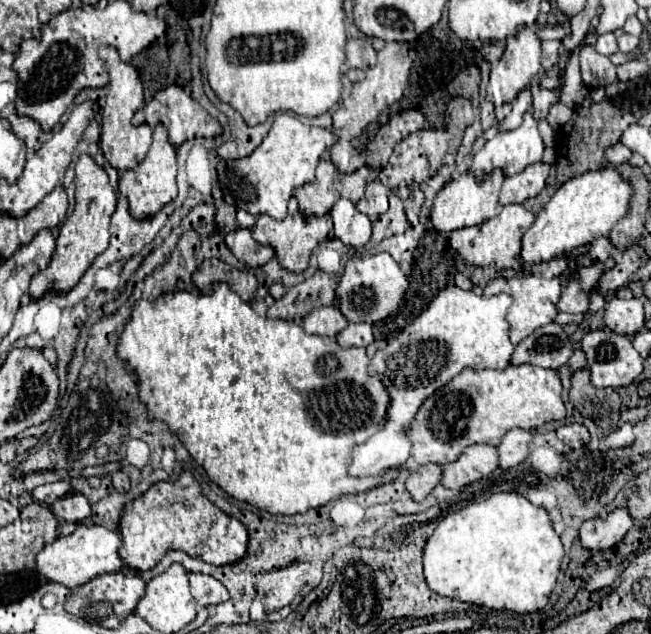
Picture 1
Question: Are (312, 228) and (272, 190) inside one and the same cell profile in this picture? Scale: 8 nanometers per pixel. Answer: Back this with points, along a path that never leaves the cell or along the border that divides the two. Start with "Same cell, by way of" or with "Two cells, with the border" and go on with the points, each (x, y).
Two cells, with the border (257, 216), (260, 216), (262, 213), (266, 213), (266, 215), (270, 215), (270, 217), (273, 217), (277, 220), (285, 219), (290, 199), (294, 196)

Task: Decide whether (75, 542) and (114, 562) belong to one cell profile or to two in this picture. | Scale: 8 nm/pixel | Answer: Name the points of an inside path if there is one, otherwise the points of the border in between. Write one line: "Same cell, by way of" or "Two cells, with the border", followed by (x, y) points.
Same cell, by way of (81, 562)

